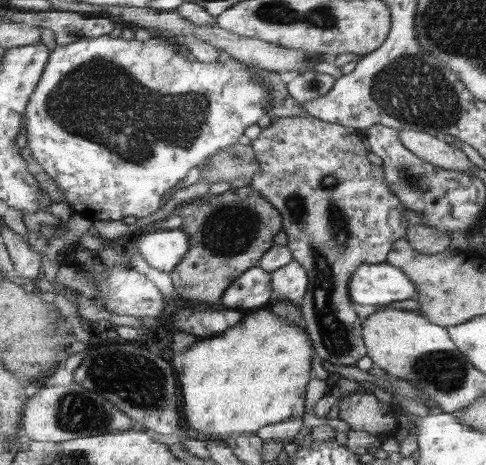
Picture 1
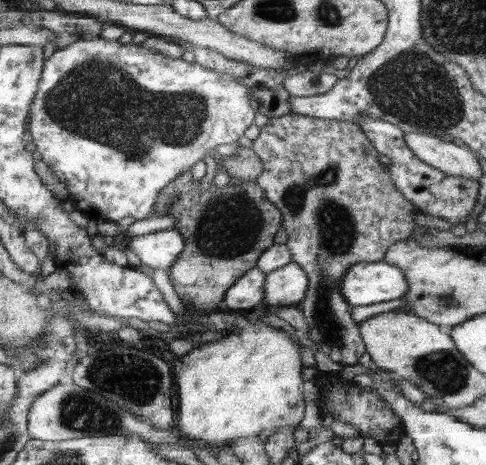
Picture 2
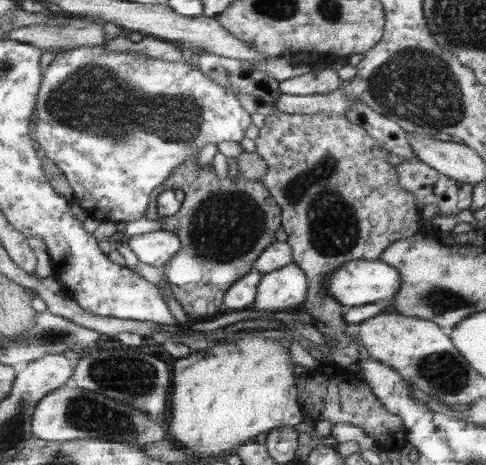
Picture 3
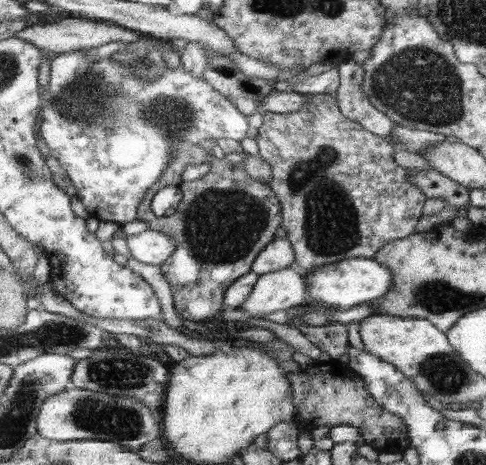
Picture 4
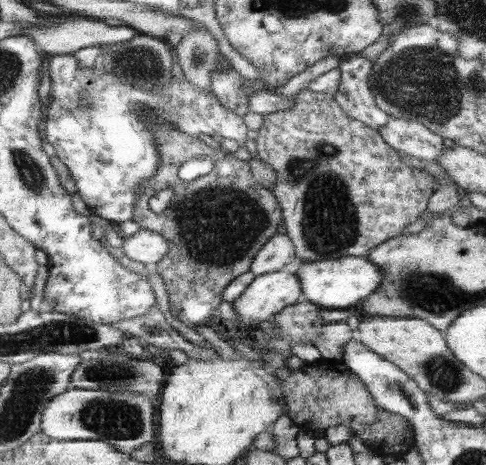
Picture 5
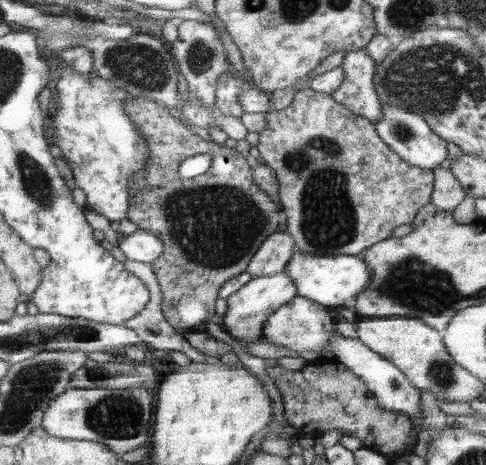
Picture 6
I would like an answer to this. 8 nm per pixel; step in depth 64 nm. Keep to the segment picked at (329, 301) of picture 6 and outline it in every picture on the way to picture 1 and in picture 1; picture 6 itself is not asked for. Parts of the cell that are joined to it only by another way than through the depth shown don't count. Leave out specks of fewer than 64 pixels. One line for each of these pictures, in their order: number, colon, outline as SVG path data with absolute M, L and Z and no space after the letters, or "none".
1: M365 264L351 278L349 294L361 306L389 306L401 300L415 300L417 286L405 270L391 264Z
2: M359 262L343 276L341 292L353 308L371 306L405 298L405 294L409 294L409 282L405 270L399 270L393 264Z
3: M353 260L347 266L341 266L341 270L335 270L331 278L327 280L329 294L343 304L343 308L351 306L365 306L375 304L377 300L389 300L399 294L401 290L401 274L397 268L385 264L385 262L371 262L371 260Z
4: M349 258L343 262L335 262L329 266L323 266L311 274L307 274L309 280L309 302L311 304L327 304L335 306L339 310L349 310L359 304L375 304L375 300L389 294L393 286L393 270L381 266L377 260L369 258Z
5: M351 256L303 262L297 276L301 280L307 302L313 302L321 308L337 308L337 310L359 308L365 298L369 298L371 294L375 294L381 288L383 278L385 278L381 274L381 270L367 258L351 258Z

